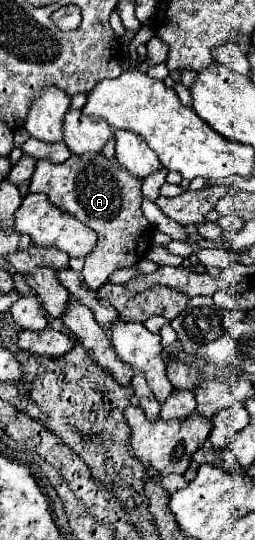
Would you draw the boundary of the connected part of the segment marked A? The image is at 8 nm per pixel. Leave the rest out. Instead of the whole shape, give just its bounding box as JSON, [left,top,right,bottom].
[29,154,155,290]

